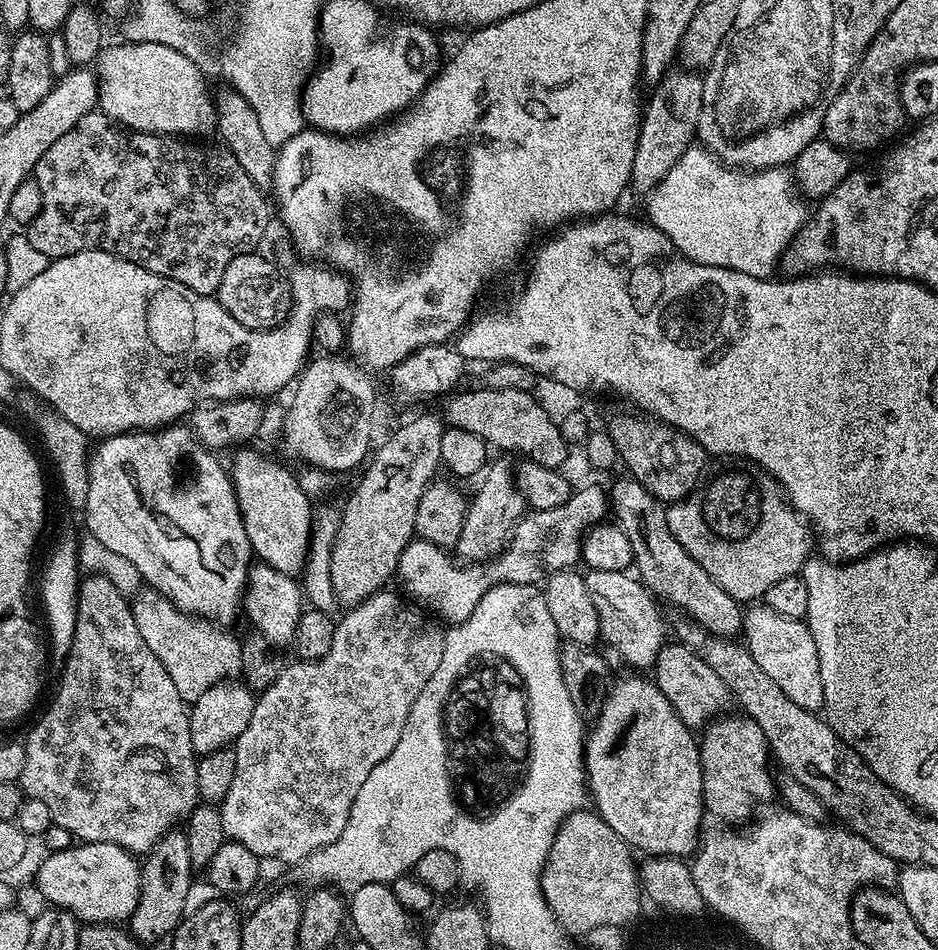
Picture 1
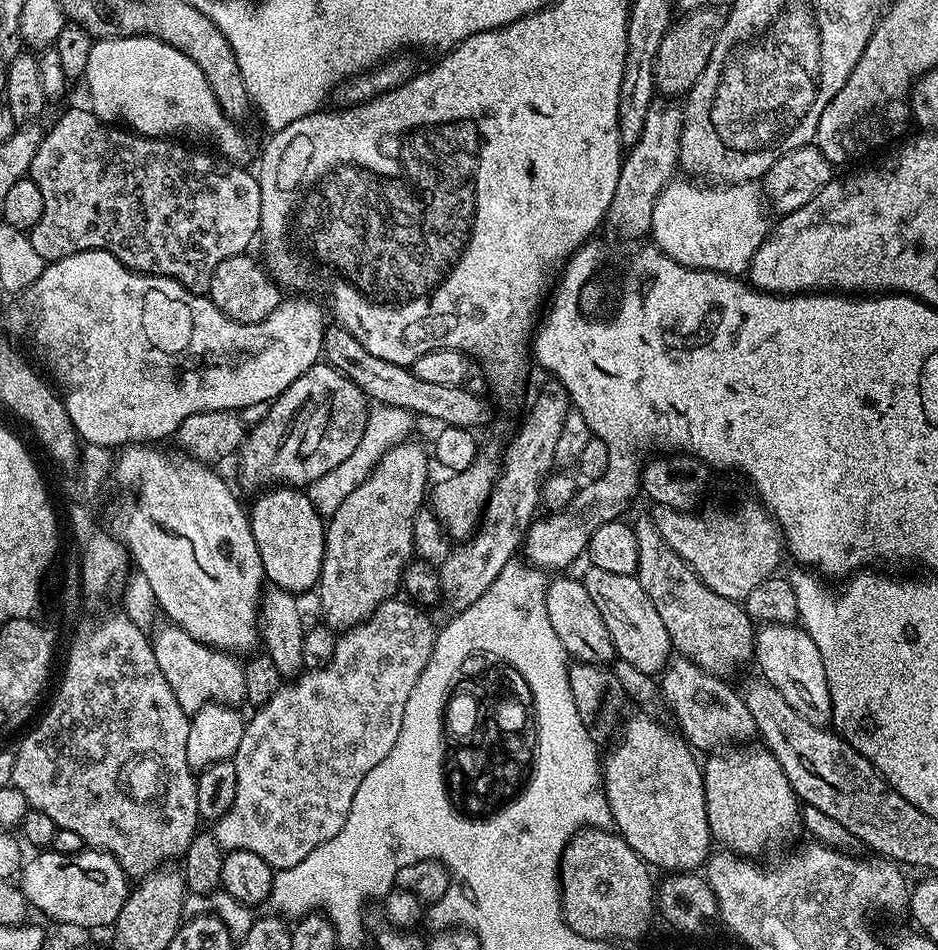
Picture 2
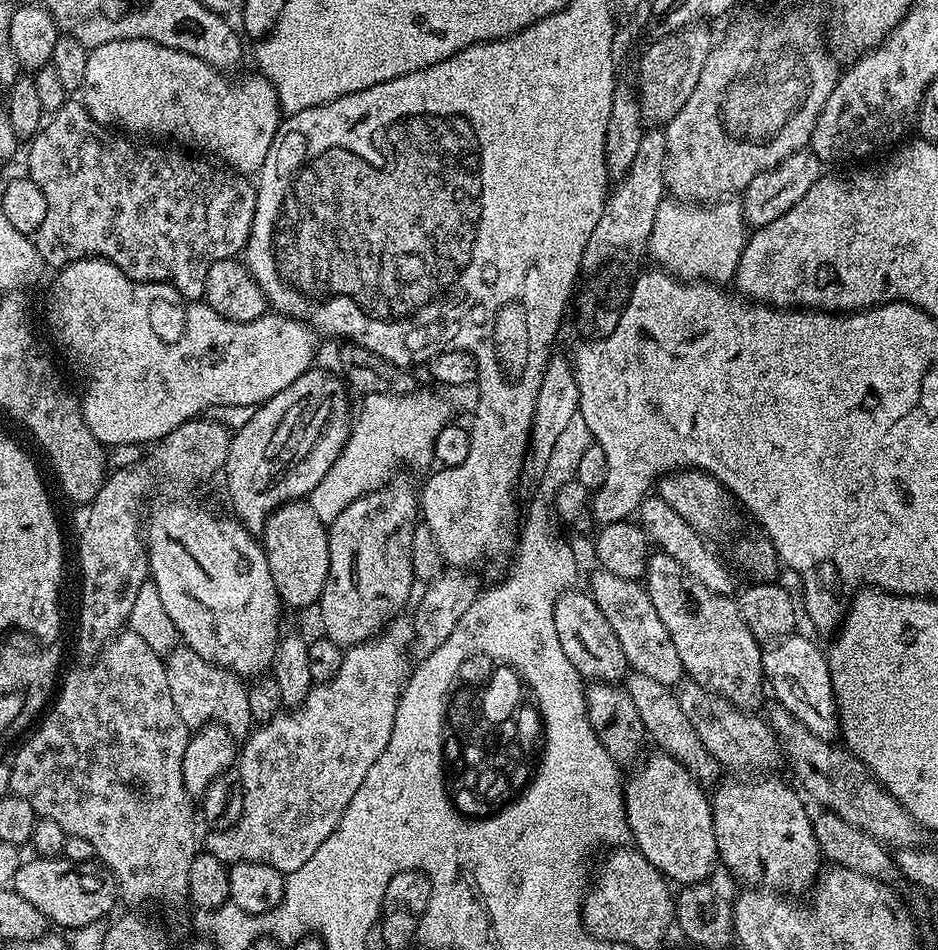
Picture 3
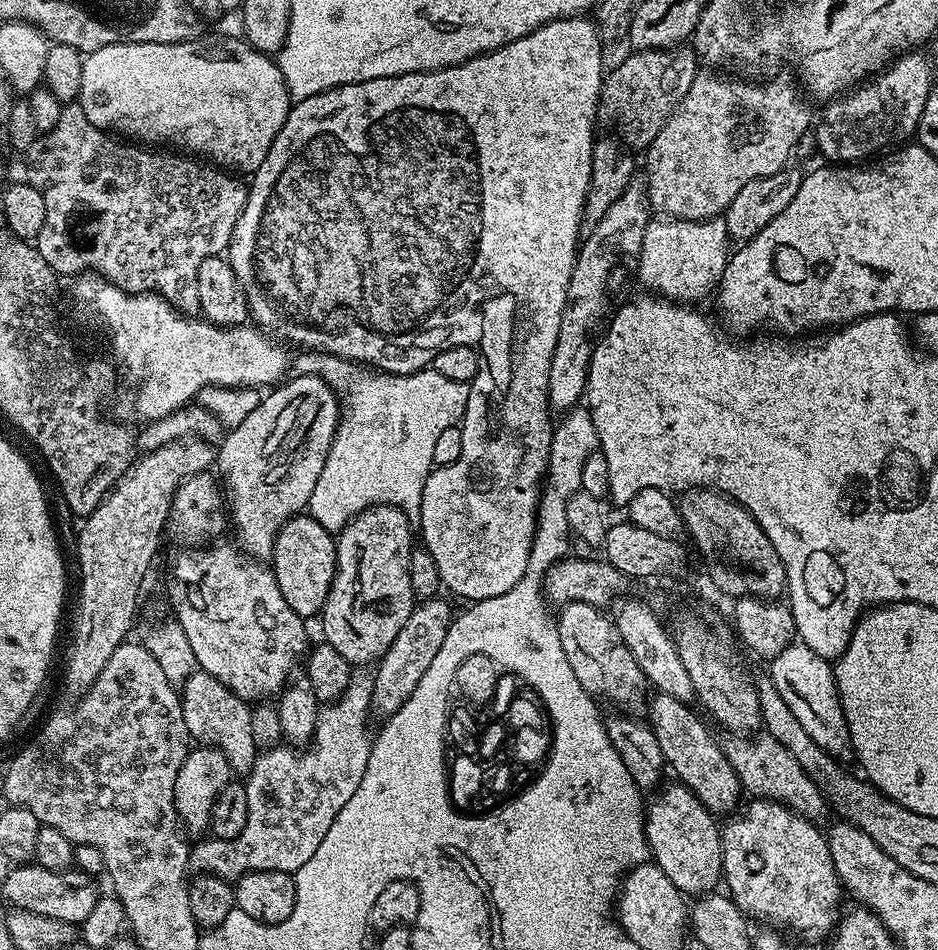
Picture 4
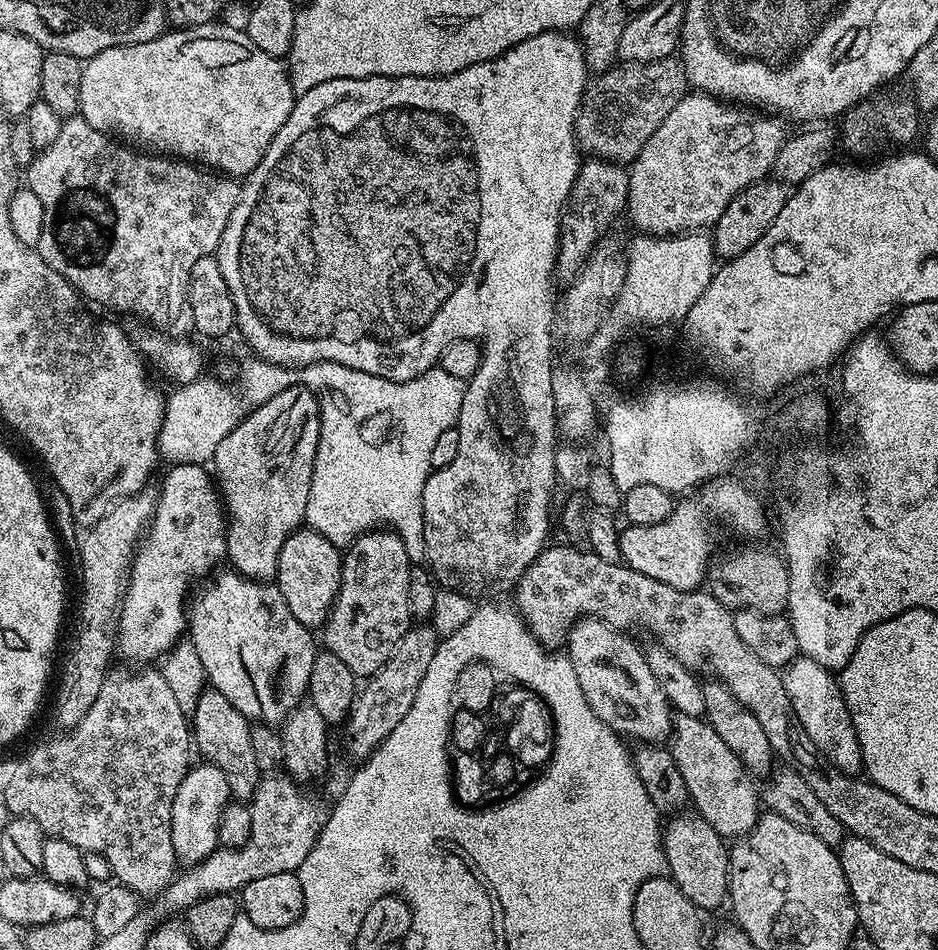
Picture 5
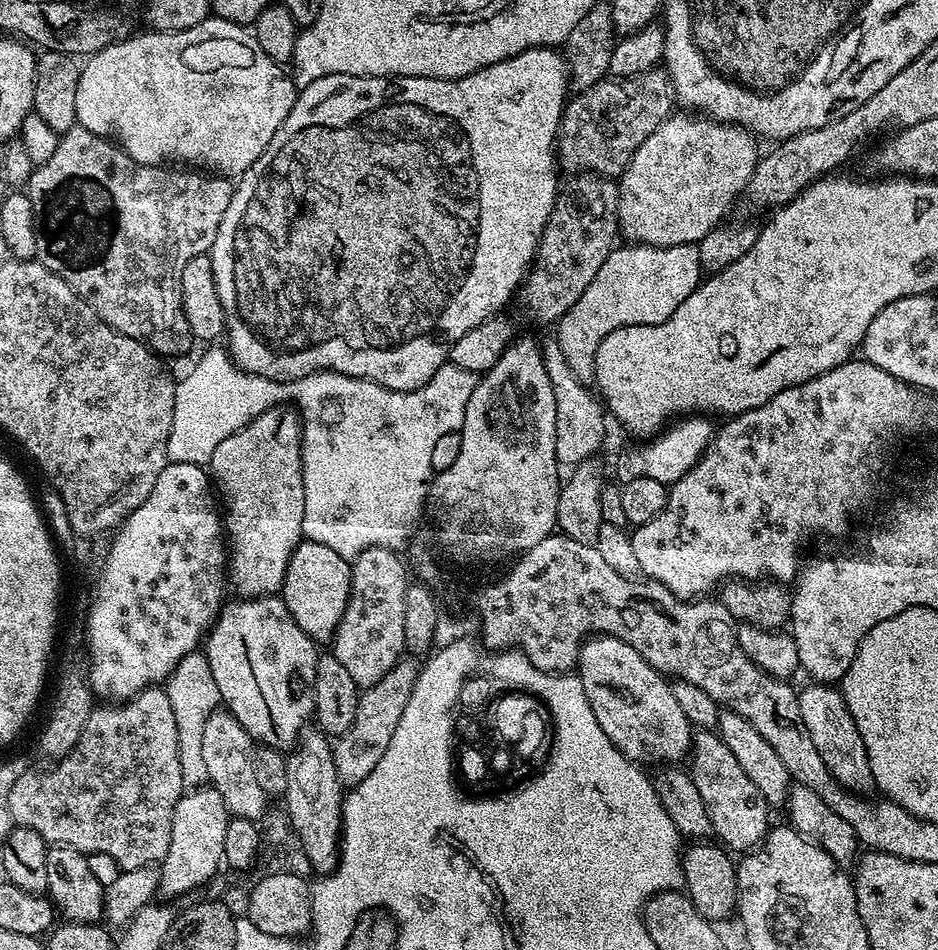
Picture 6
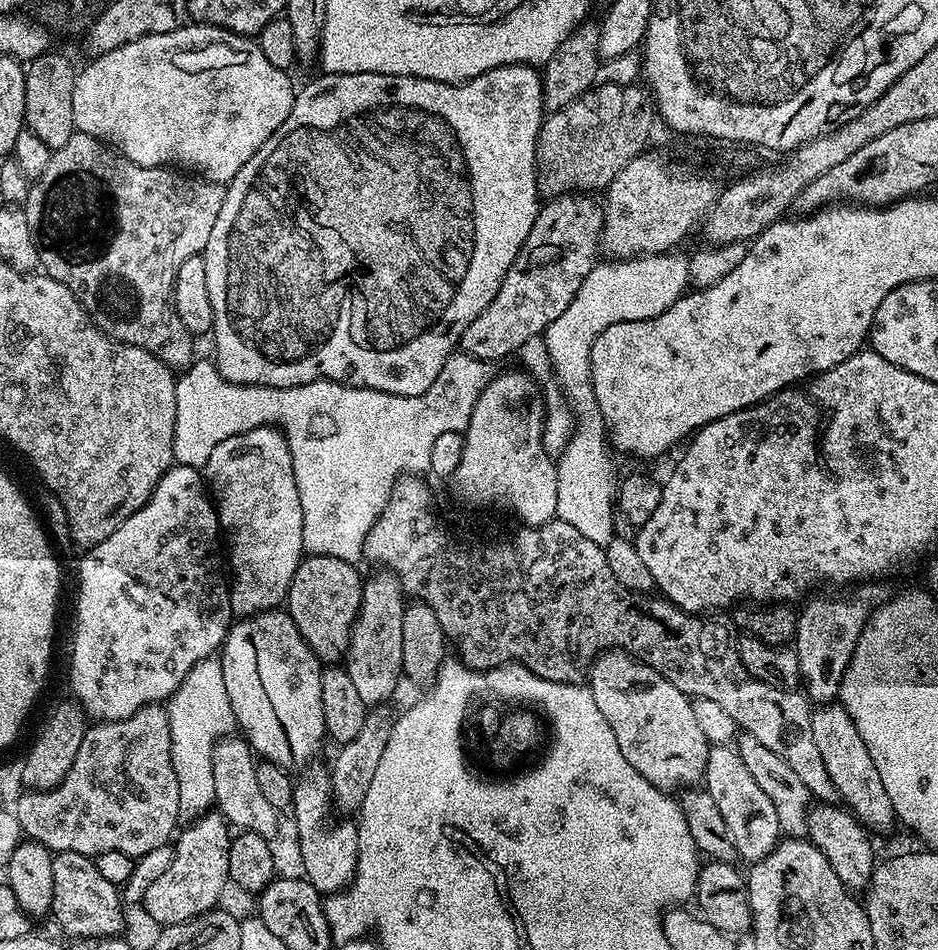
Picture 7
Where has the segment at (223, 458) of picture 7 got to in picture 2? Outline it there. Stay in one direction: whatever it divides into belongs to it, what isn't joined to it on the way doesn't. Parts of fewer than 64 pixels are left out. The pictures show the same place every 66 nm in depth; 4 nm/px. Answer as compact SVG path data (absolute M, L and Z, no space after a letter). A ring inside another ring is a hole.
M318 362L301 378L295 379L279 396L271 401L268 414L255 425L241 445L240 484L252 492L265 486L291 486L303 489L313 484L322 474L330 474L334 466L354 454L355 447L362 440L365 422L368 421L370 406L363 392L348 377L326 362Z

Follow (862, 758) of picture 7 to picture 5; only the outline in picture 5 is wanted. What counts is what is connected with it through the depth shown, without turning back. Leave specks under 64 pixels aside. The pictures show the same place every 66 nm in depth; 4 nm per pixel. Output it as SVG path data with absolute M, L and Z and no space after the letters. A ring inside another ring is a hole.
M801 655L788 663L782 675L790 706L794 706L798 722L804 727L806 734L810 734L810 742L814 742L821 757L827 763L829 760L833 764L831 767L837 772L845 772L848 776L860 776L864 767L862 750L858 746L858 734L854 730L850 710L846 710L844 696L840 693L839 679L828 669Z

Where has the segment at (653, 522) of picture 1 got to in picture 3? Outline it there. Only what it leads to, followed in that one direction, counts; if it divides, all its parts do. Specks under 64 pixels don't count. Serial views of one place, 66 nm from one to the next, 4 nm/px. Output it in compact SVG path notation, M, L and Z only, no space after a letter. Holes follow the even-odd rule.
M659 550L649 555L642 583L648 589L650 602L654 602L654 610L658 610L658 618L662 618L662 626L666 626L666 634L670 634L670 642L674 642L674 650L678 650L678 658L682 658L687 679L718 694L727 704L733 704L736 708L759 709L756 707L763 702L764 692L766 696L762 646L754 634L750 634L750 626L742 622L735 599L706 590L706 586L702 586L702 582L695 580L685 568L674 562L674 558Z

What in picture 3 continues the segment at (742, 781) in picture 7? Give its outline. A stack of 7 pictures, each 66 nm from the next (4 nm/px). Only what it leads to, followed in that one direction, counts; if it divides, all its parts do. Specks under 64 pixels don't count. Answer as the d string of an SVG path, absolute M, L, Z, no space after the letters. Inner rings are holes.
M629 671L628 675L624 677L622 686L628 691L630 698L634 698L634 706L638 706L638 714L642 714L642 726L647 739L651 743L653 740L659 751L682 762L682 766L686 766L686 770L690 770L692 777L701 784L715 785L722 776L721 766L712 757L710 750L706 750L706 746L702 744L702 738L698 738L698 733L694 731L694 726L690 726L690 718L686 718L686 714L682 714L682 706L678 702L676 692L662 686L662 682L657 682L647 674L638 674L634 671Z

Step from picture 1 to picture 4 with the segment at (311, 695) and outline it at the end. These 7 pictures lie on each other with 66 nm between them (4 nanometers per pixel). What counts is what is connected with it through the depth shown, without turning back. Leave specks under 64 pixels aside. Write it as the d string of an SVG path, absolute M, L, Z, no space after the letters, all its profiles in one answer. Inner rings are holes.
M353 679L338 699L321 707L316 729L307 746L277 746L261 751L243 781L246 790L246 826L242 826L242 834L238 834L238 838L225 840L197 839L200 841L191 845L188 854L189 869L196 874L221 876L224 880L234 882L248 872L278 870L294 874L306 866L314 850L318 850L322 838L326 838L326 830L330 830L334 818L338 818L338 810L342 810L350 798L354 798L354 790L358 790L358 782L362 782L362 774L366 774L366 762L370 762L374 739L373 729L368 729L368 716L371 712L371 679Z

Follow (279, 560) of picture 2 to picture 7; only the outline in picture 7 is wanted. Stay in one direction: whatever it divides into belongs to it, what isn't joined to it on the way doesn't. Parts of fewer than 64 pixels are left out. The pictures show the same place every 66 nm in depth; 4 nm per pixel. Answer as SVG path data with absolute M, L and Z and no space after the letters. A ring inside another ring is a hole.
M305 555L290 582L286 611L298 626L302 638L312 653L325 665L332 666L348 655L348 642L352 637L352 624L362 602L362 576L356 573L357 565L350 560L333 556Z

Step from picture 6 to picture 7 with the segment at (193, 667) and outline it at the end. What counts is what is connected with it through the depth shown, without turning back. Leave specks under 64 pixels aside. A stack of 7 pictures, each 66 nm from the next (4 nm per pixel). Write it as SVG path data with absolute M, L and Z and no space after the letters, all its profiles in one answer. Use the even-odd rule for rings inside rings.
M208 656L198 662L198 666L182 678L182 686L174 690L166 707L170 718L170 758L174 762L174 774L178 774L180 815L184 818L203 816L216 803L212 751L219 740L231 737L237 731L219 659Z

